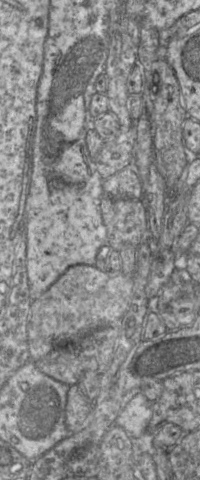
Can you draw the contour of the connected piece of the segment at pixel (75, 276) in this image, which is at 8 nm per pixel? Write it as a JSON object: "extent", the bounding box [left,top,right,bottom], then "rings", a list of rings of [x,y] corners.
{"extent":[28,265,133,361],"rings":[[[95,265],[70,267],[31,304],[28,320],[30,361],[38,361],[56,347],[81,339],[94,330],[118,325],[127,312],[133,296],[133,276],[120,272],[110,276]]]}

